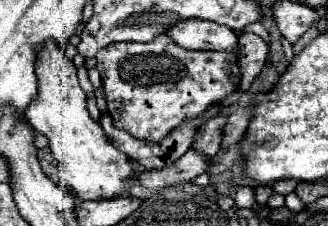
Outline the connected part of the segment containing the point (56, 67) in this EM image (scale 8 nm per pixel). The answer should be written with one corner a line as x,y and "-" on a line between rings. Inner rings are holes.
51,39
37,49
35,73
39,79
39,93
27,107
25,117
35,131
49,139
53,155
63,163
61,183
58,185
71,187
83,201
113,199
127,191
133,175
129,157
109,145
101,125
91,119
85,103
87,97
77,81
75,65

